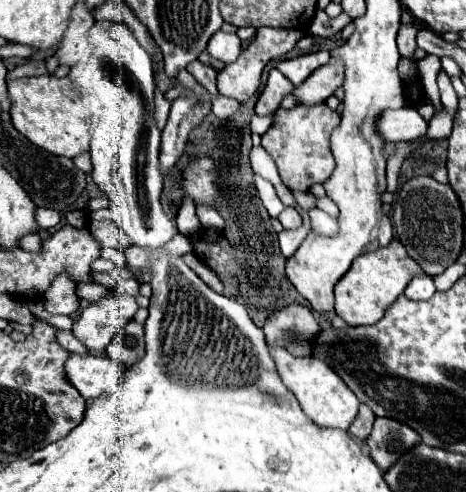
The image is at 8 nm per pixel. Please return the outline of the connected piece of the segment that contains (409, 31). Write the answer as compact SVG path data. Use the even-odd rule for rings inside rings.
M412 23L400 27L400 31L398 31L398 49L400 49L402 57L412 57L414 49L416 49L416 33L418 33L418 29Z

